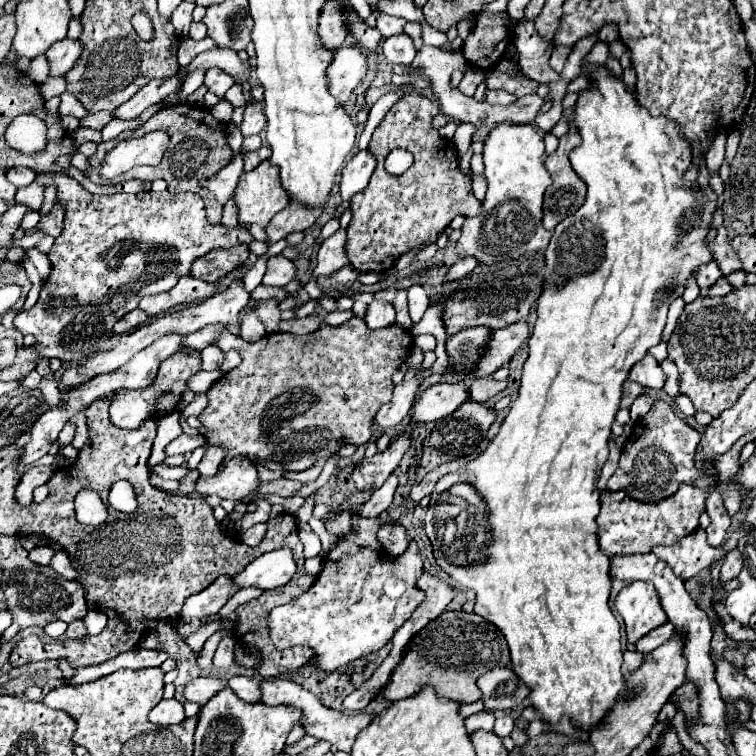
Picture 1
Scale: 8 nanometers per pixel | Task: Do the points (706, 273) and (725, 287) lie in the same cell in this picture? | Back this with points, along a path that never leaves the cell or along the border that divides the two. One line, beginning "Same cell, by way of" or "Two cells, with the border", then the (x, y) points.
Two cells, with the border (706, 297), (708, 289), (717, 280), (719, 280), (719, 278), (724, 277)

